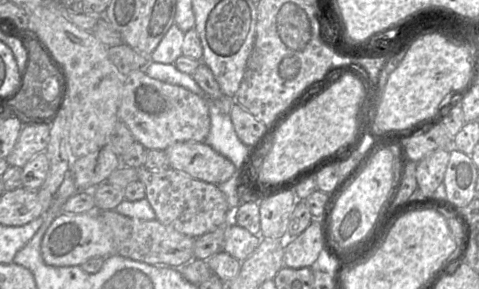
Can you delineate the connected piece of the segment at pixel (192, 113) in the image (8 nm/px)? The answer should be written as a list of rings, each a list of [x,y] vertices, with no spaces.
[[[144,69],[125,76],[124,87],[117,111],[135,141],[147,150],[165,150],[177,142],[205,142],[210,132],[209,104],[188,89],[149,77]]]

